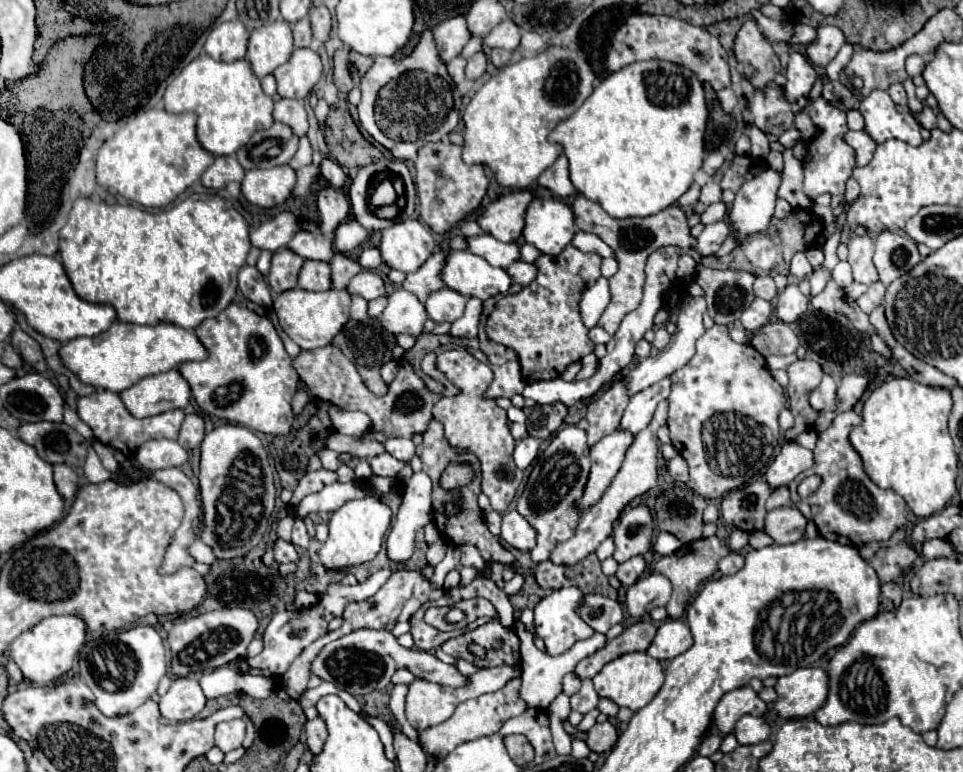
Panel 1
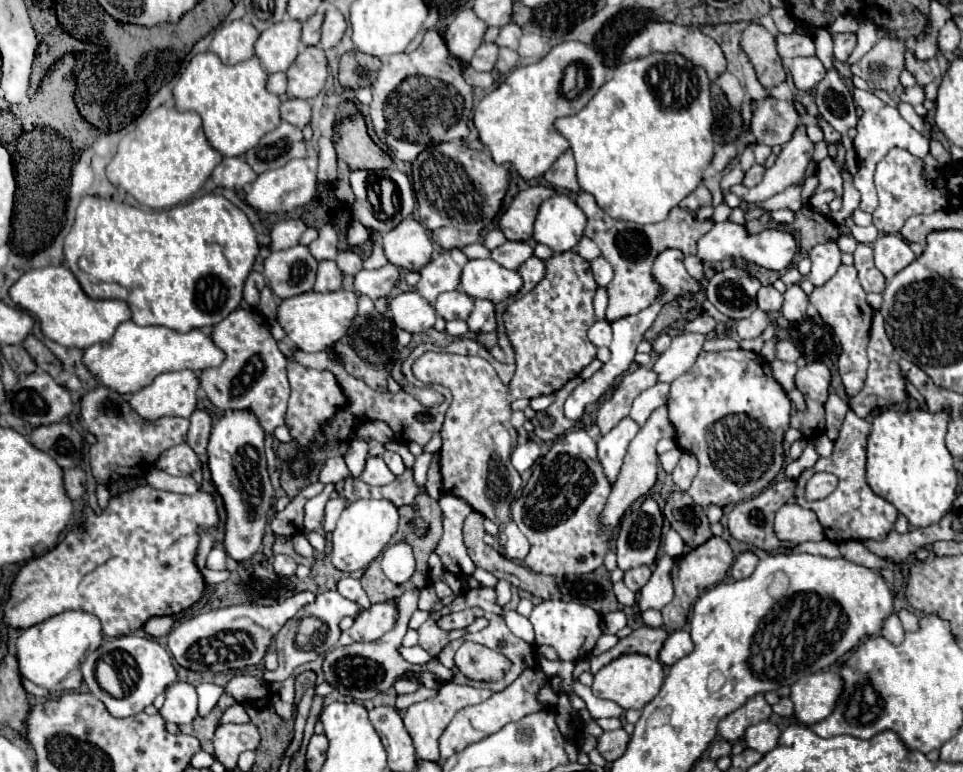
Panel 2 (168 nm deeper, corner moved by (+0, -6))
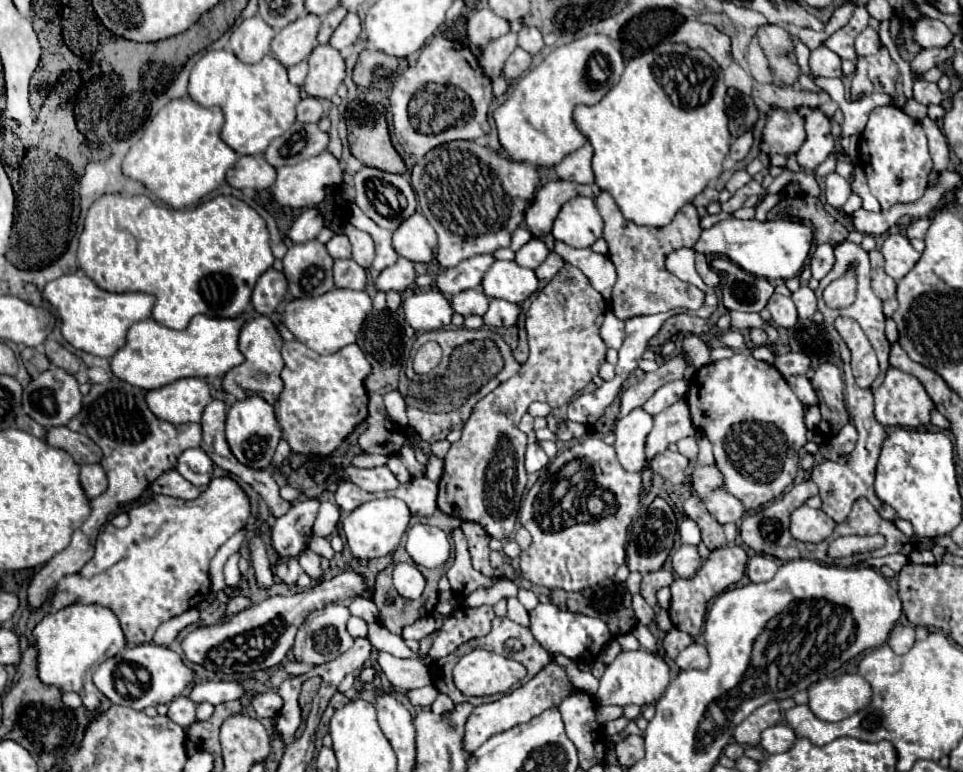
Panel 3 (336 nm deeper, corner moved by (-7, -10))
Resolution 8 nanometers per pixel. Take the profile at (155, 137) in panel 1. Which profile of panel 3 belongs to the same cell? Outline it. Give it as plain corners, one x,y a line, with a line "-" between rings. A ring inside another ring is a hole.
177,98
163,106
147,126
143,138
131,146
123,160
123,174
141,182
169,208
187,208
215,190
237,154
219,138
223,114
219,108
197,106
191,98

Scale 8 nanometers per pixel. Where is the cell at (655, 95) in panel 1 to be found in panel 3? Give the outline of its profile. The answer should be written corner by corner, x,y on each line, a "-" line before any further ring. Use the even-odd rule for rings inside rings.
661,42
661,46
629,60
619,84
611,88
599,104
575,108
573,122
593,146
591,168
595,184
613,196
629,222
639,226
667,226
679,208
689,204
721,174
731,138
725,116
725,92
723,72
705,50

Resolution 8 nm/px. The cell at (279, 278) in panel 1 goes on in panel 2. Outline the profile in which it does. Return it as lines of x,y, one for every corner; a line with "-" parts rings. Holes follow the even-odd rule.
292,246
286,250
278,250
272,252
266,260
264,260
264,276
272,288
272,292
278,298
290,298
290,296
298,296
304,292
310,292
316,280
316,270
318,270
318,260
310,254
308,246

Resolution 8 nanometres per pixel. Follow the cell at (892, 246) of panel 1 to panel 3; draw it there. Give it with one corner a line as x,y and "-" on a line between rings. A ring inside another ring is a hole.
891,234
883,242
881,252
885,256
885,272
895,280
901,280
921,258
921,254
909,244
909,238
901,234

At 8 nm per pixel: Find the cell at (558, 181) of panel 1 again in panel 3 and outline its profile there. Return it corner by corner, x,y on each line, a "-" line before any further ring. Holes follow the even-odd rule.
589,144
581,146
573,154
565,156
555,166
559,180
569,180
569,182
577,182
577,184
593,184
591,158
593,158
593,148

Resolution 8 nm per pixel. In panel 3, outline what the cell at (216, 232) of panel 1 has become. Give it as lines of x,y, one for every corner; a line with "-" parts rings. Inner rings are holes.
105,194
101,196
99,200
93,202
93,206
89,208
87,212
87,218
85,218
85,228
83,228
83,234
79,238
79,250
77,250
77,262
79,262
79,268
101,288
101,290
107,290
107,292
115,292
115,294
123,294
123,292
145,292
145,294
151,294
155,298
155,306
151,310
151,318
167,328
173,328
173,330
185,330
191,322
193,316
197,314
203,314
203,316
211,316
211,318
237,318
245,312
245,308
249,306
249,300
251,300
251,292
253,292
253,286
257,282
257,278
267,270
271,268
273,264
273,252
269,248
269,232
267,232
267,226
263,222
263,218
253,210
249,208
243,200
237,200
233,196
217,196
213,200
207,200
195,208
185,208
185,210
173,210
173,208
165,208
165,206
157,206
153,204
147,196
129,196
129,198
123,198
121,194

